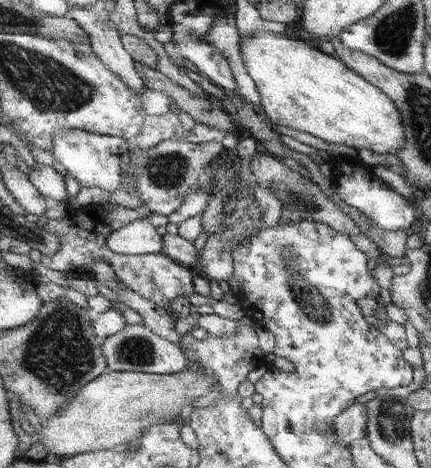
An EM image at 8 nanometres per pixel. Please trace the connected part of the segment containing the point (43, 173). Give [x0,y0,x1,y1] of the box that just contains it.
[29,163,70,202]

